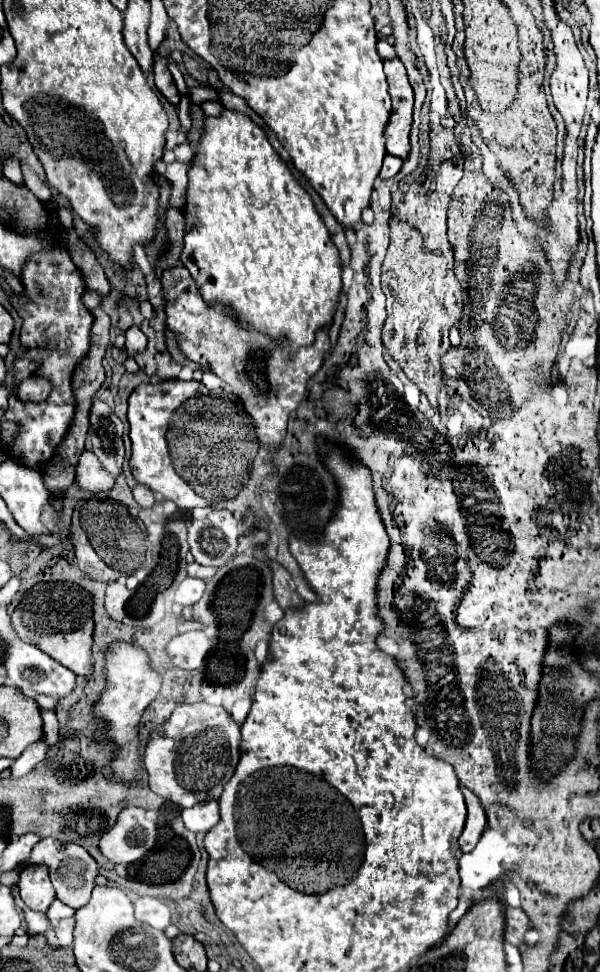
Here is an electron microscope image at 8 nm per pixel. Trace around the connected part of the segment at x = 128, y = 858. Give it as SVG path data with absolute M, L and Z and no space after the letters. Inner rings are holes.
M124 808L116 824L100 838L100 852L114 864L132 864L152 850L156 818L144 808Z

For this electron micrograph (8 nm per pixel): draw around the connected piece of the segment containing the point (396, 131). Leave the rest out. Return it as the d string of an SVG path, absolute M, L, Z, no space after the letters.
M394 58L384 62L384 72L388 78L388 90L392 96L392 114L386 126L386 150L392 156L406 158L408 156L408 136L410 136L410 124L412 124L412 104L414 104L414 92L408 82L404 64Z

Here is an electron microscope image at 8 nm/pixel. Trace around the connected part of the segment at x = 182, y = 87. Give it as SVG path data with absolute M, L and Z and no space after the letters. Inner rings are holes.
M168 58L168 68L172 74L174 83L176 84L178 91L182 92L182 94L188 94L188 88L185 83L184 76L179 70L177 64L171 58Z

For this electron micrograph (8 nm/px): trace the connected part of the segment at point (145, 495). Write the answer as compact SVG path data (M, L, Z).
M136 484L136 486L132 488L132 492L134 492L134 500L136 500L142 508L150 508L150 506L156 502L154 492L152 492L150 488L146 488L144 484Z

